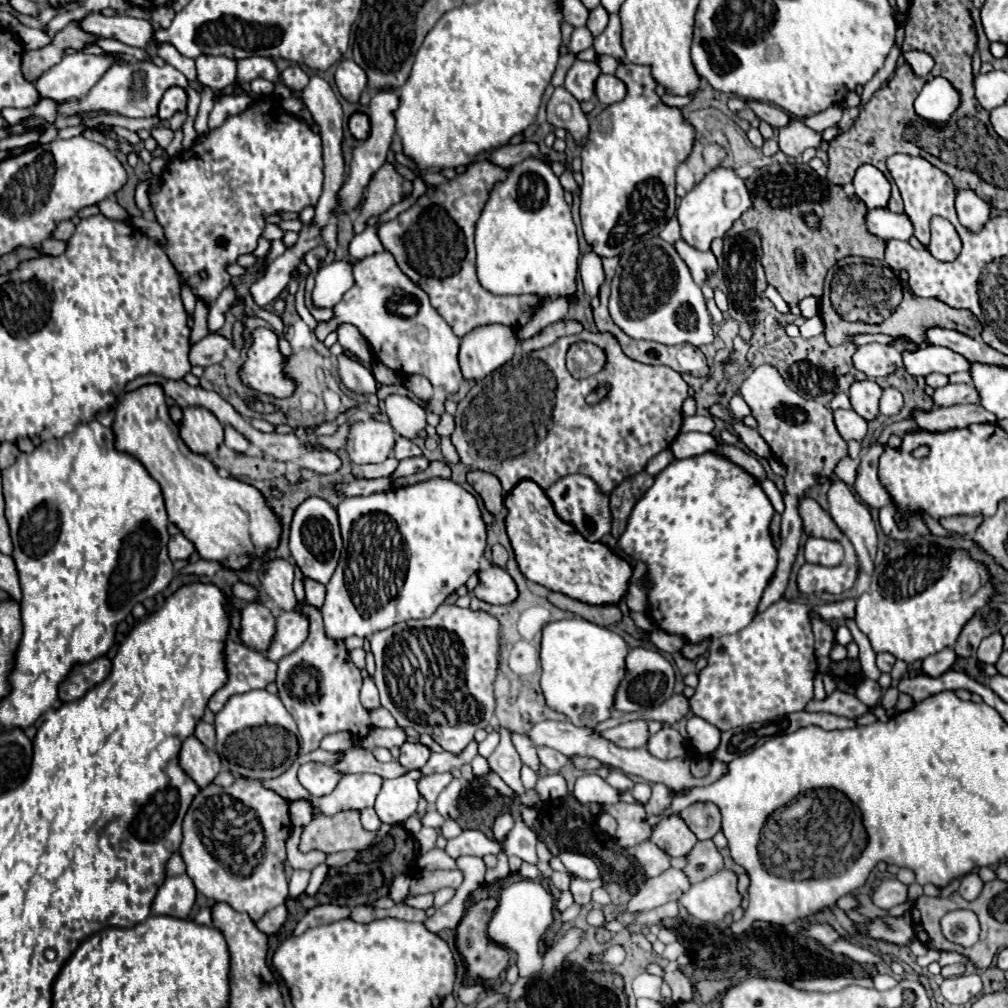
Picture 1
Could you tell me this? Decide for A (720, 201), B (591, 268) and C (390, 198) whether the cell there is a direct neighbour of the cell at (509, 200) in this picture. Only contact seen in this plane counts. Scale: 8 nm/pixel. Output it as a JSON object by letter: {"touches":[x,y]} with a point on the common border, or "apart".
{"A":"apart","B":{"touches":[578,265]},"C":"apart"}

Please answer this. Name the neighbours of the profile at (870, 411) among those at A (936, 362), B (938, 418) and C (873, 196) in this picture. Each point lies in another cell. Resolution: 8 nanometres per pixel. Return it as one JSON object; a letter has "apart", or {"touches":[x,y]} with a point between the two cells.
{"A":"apart","B":"apart","C":"apart"}

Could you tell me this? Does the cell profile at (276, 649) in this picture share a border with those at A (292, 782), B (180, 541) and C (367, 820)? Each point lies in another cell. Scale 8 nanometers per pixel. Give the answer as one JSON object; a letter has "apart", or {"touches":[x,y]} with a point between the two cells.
{"A":"apart","B":"apart","C":"apart"}

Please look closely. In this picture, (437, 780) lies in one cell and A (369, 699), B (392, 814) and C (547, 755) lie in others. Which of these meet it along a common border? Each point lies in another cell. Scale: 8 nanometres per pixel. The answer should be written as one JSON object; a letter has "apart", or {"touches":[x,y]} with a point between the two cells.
{"A":"apart","B":{"touches":[417,787]},"C":"apart"}

